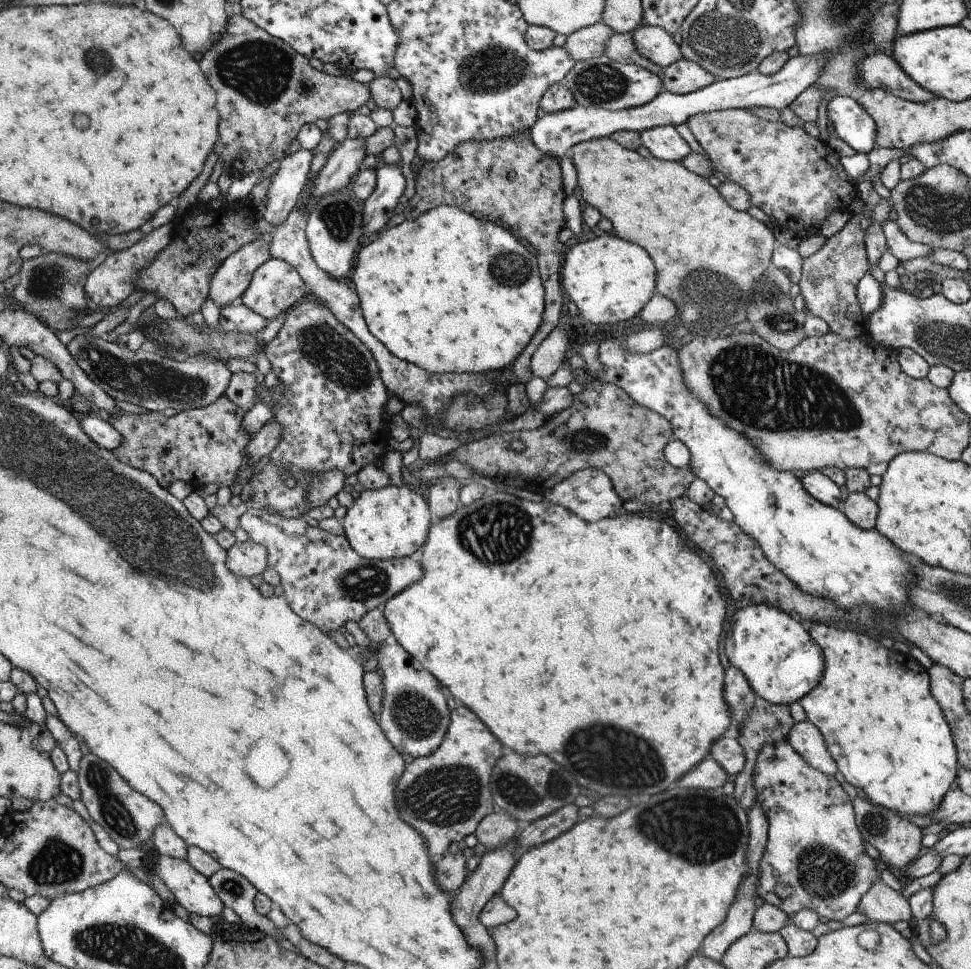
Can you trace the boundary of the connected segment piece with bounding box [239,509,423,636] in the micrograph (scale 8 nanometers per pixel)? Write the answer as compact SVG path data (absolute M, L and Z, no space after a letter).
M247 509L239 518L239 526L248 533L250 540L268 549L268 566L279 574L285 598L293 611L330 636L346 622L358 622L368 611L383 608L388 600L423 575L417 555L388 560L366 559L353 549L344 534L333 535L320 527L309 526L304 516L287 519L263 510Z

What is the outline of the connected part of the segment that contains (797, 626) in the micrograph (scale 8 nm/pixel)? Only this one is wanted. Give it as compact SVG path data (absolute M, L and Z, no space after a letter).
M752 603L732 616L724 654L743 672L757 696L773 705L791 705L806 696L819 683L825 667L822 649L801 623L766 603Z

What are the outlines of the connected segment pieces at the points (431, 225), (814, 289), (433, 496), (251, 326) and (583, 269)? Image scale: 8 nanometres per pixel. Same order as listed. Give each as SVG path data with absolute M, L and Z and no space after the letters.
M440 205L421 213L414 220L405 220L401 224L380 231L376 240L368 241L359 248L357 263L351 272L360 297L361 309L369 331L394 355L406 362L415 364L431 373L486 373L490 370L506 370L526 348L537 333L543 319L545 307L545 288L541 281L538 259L533 250L528 250L507 229L493 221L467 213L452 205Z
M864 202L863 211L850 213L851 217L834 236L830 237L818 252L802 260L798 280L800 294L806 311L823 318L832 333L846 340L867 336L869 315L865 315L857 301L856 291L860 279L869 273L869 260L865 249L865 232L871 225L872 209Z
M439 477L431 484L428 490L428 504L433 520L443 519L458 510L462 485L454 477Z
M238 301L221 309L219 323L224 333L246 333L257 336L265 330L269 319Z
M604 233L592 240L574 244L563 256L561 262L561 286L566 290L570 301L574 302L579 314L592 324L616 324L634 318L656 292L657 268L644 248L624 240L615 234Z

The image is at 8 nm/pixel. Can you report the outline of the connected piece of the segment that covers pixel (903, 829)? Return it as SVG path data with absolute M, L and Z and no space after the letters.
M853 793L851 801L856 815L855 821L863 840L870 842L878 850L881 860L887 866L906 868L916 857L921 856L923 836L918 821L877 805L861 793Z

